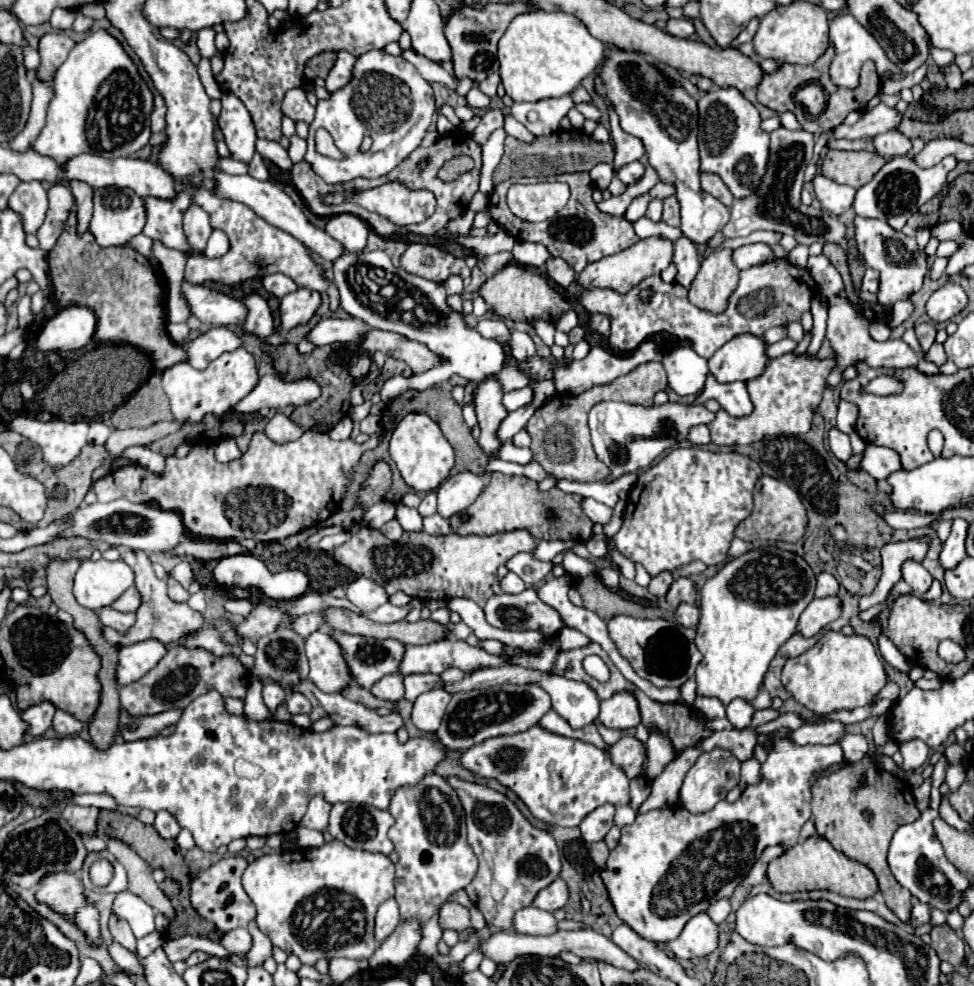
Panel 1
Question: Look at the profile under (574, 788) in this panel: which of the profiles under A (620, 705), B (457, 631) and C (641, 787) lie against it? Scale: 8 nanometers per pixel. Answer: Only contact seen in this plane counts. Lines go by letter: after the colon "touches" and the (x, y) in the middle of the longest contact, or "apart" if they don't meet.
A: apart
B: apart
C: touches (629, 791)

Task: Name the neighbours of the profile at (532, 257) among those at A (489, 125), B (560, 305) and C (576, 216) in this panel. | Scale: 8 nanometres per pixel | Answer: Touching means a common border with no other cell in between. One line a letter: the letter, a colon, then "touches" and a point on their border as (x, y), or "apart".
A: apart
B: touches (526, 265)
C: touches (537, 242)

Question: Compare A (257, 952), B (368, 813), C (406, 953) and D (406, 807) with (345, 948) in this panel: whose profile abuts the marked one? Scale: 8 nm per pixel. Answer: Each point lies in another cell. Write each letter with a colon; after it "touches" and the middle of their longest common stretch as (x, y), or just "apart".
A: touches (264, 933)
B: touches (359, 849)
C: touches (373, 952)
D: touches (394, 880)

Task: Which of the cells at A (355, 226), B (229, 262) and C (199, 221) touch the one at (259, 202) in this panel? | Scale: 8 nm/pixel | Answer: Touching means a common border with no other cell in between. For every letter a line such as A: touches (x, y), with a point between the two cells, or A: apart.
A: touches (335, 239)
B: touches (262, 217)
C: apart

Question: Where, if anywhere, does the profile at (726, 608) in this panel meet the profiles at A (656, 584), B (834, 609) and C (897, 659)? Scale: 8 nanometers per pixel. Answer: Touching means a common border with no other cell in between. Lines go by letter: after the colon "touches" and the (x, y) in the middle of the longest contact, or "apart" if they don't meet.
A: apart
B: touches (802, 611)
C: apart

